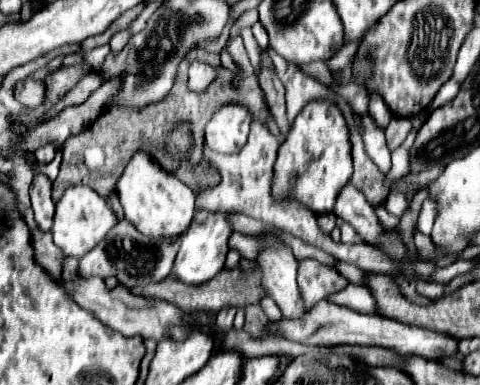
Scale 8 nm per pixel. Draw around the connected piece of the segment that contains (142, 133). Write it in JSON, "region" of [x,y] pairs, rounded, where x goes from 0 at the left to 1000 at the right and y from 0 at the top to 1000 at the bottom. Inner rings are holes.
{"region":[[[415,125],[390,135],[385,151],[373,161],[373,182],[369,182],[356,239],[335,265],[310,270],[302,281],[277,281],[277,275],[231,275],[227,286],[219,281],[190,317],[190,332],[194,332],[190,348],[169,343],[160,353],[148,353],[135,369],[127,447],[108,481],[113,525],[127,514],[127,504],[144,483],[156,483],[156,478],[181,478],[202,504],[227,519],[231,504],[244,494],[244,468],[252,462],[265,421],[290,390],[306,395],[348,447],[360,447],[406,504],[435,483],[448,483],[452,473],[460,473],[460,457],[452,436],[423,405],[423,332],[427,332],[427,317],[435,312],[435,296],[444,296],[444,275],[460,275],[460,265],[502,265],[506,275],[519,275],[531,306],[548,312],[554,327],[569,312],[550,242],[540,229],[535,197],[502,197],[490,229],[490,197],[473,177],[460,177],[456,140],[431,140]],[[402,156],[431,161],[456,182],[452,208],[419,244],[390,234],[390,177]]]}

